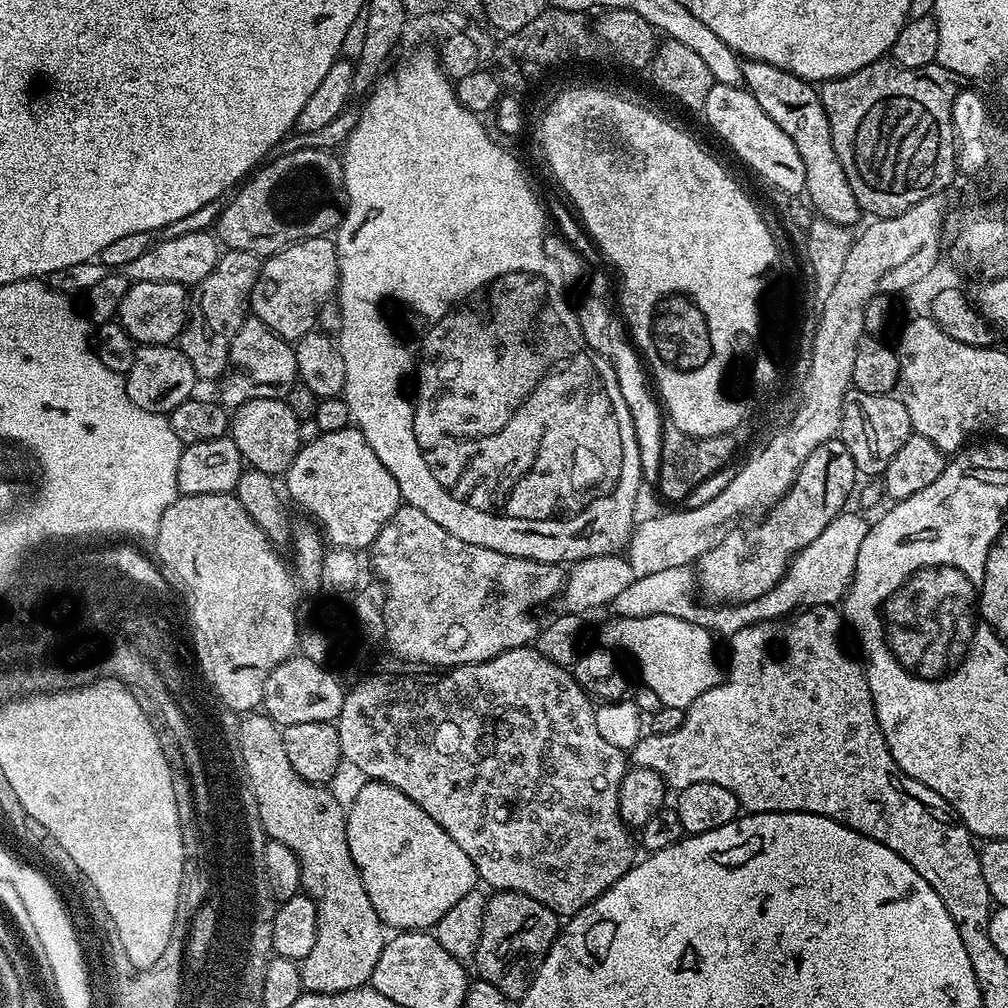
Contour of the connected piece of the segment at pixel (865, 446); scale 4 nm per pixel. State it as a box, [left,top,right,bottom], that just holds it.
[838,390,912,477]

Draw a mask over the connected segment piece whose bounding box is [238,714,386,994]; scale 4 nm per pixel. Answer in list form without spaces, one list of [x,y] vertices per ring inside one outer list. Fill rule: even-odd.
[[[248,714],[239,721],[238,748],[246,762],[247,776],[252,776],[252,788],[256,788],[256,800],[260,800],[262,826],[269,840],[282,842],[296,855],[300,867],[300,886],[303,895],[308,896],[316,907],[316,941],[310,954],[299,961],[300,986],[304,992],[338,994],[346,990],[365,987],[378,966],[378,958],[386,943],[386,927],[367,897],[366,888],[354,862],[351,860],[350,846],[347,845],[346,808],[331,792],[331,787],[306,782],[290,766],[286,758],[286,746],[282,742],[282,728],[265,714]]]

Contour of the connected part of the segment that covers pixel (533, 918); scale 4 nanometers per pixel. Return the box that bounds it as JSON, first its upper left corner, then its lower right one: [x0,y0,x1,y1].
[474,891,561,1002]

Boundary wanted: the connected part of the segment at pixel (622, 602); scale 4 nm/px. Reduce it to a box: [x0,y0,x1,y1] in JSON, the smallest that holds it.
[615,510,869,638]

